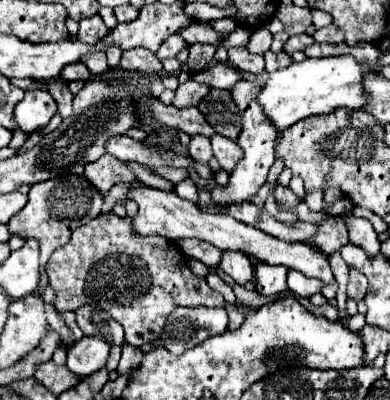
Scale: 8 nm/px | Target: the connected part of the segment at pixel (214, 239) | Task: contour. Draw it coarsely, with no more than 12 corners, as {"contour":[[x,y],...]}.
{"contour":[[135,189],[135,235],[197,237],[333,283],[329,257],[175,191]]}

